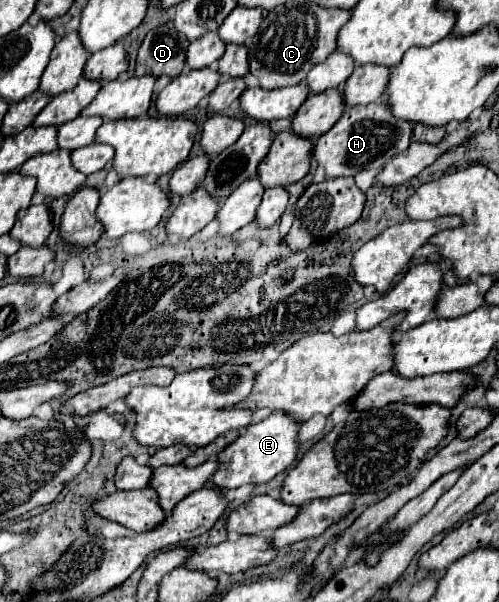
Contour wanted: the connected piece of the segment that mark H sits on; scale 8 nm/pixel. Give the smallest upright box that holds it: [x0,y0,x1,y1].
[312,103,412,177]

